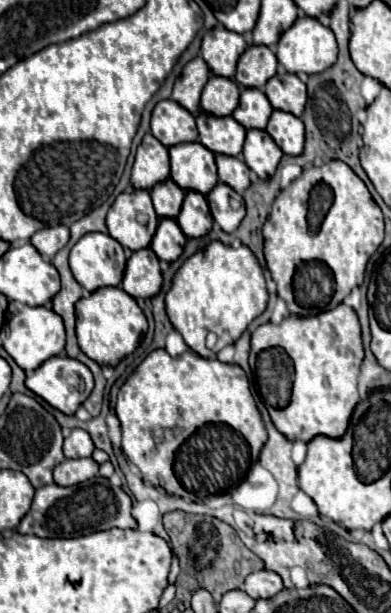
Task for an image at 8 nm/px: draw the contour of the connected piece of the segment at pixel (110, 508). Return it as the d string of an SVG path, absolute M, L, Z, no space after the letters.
M94 476L88 482L82 482L78 486L58 486L48 484L36 490L34 502L30 506L30 512L22 518L18 532L20 534L36 534L40 538L74 538L92 534L98 530L110 530L110 528L138 528L136 520L130 514L132 500L130 496L120 490L112 488L108 478Z

